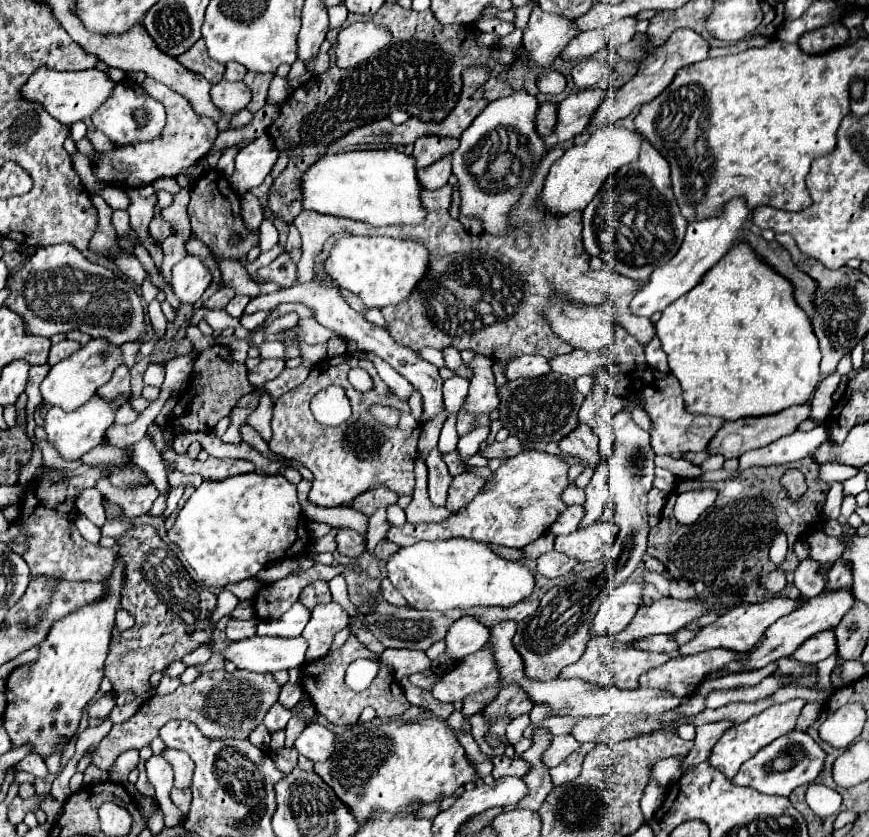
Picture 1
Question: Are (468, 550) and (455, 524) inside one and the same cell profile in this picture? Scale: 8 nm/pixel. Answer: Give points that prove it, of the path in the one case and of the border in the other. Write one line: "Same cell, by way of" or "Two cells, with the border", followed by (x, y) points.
Two cells, with the border (401, 548), (415, 545), (423, 540), (437, 541), (453, 538), (473, 539), (474, 541), (489, 544)

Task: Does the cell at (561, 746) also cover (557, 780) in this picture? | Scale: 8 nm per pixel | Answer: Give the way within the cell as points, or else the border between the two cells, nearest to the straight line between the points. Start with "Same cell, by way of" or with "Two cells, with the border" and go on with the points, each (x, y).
Two cells, with the border (549, 769), (552, 769), (560, 765), (563, 761), (566, 760), (568, 756), (576, 752), (581, 747), (581, 744)

